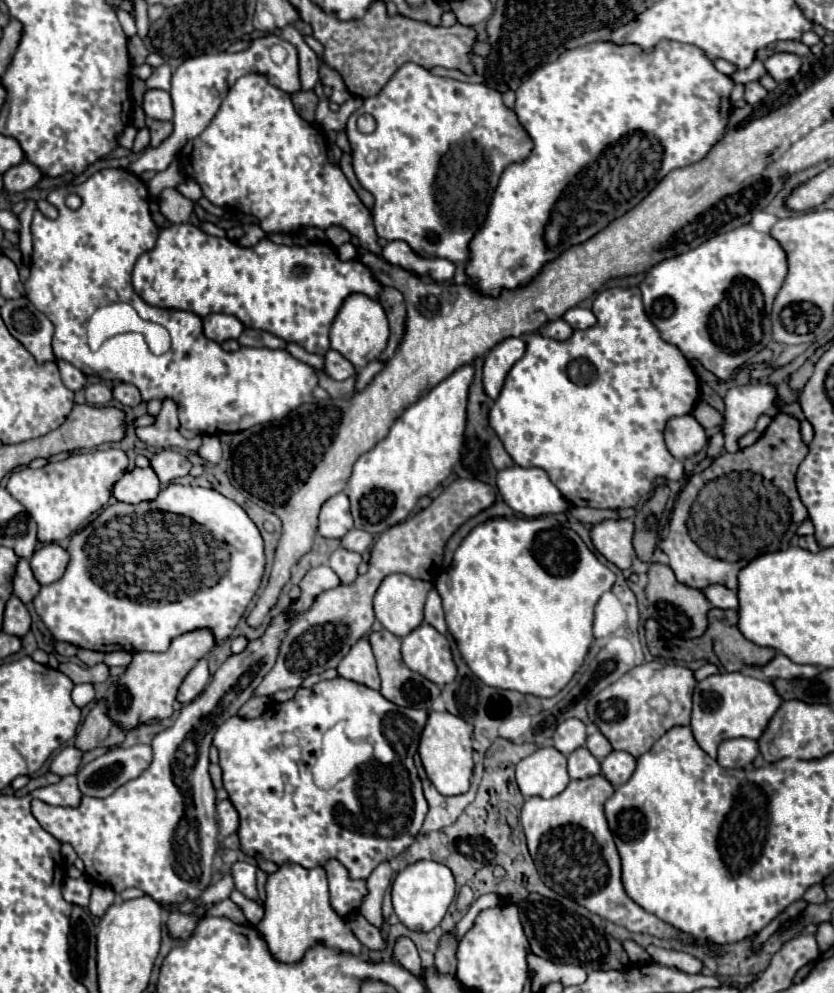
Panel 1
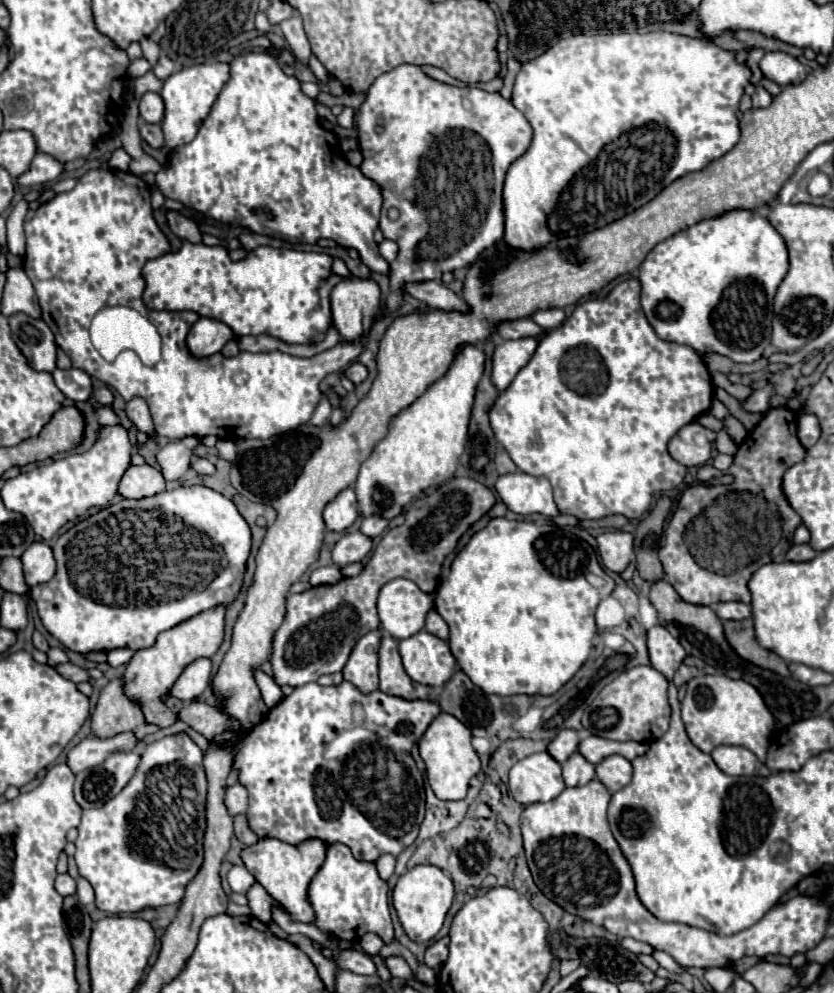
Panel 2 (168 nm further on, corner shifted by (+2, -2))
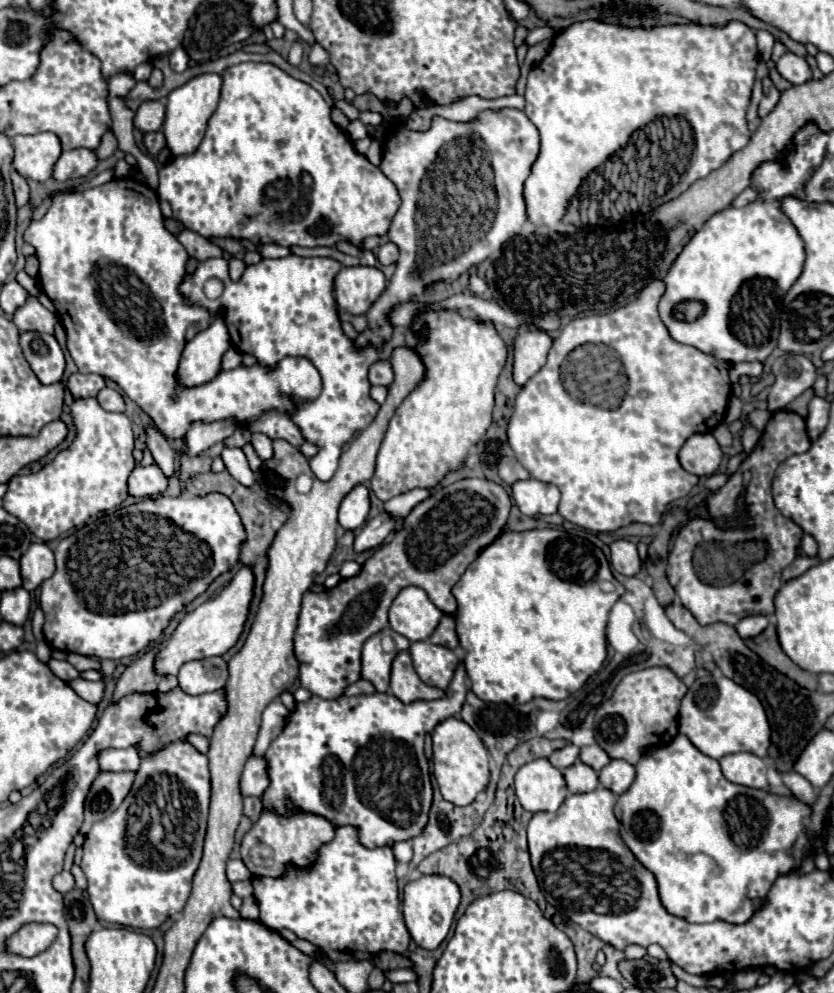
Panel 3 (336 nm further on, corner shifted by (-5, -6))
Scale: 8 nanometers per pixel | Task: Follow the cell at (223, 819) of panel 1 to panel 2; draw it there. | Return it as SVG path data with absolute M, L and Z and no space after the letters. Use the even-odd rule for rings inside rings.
M235 784L231 788L227 788L225 792L225 808L229 812L229 816L239 816L247 812L247 792L243 786Z

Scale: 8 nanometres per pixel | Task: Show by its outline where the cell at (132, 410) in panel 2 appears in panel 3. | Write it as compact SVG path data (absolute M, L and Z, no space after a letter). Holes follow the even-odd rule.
M148 428L148 450L154 456L154 464L170 478L174 474L174 452L154 428Z

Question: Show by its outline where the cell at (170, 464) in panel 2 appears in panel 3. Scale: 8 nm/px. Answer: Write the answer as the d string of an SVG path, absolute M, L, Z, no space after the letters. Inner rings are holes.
M198 420L186 432L188 454L198 456L202 450L206 450L206 448L214 446L216 442L228 438L238 426L240 424L236 420L218 420L218 422L212 422L212 424L204 424L204 422Z

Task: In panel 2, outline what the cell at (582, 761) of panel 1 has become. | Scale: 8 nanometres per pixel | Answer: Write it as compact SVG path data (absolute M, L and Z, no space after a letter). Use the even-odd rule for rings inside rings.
M575 752L563 766L563 780L567 786L583 786L595 778L595 766L589 764L579 752Z

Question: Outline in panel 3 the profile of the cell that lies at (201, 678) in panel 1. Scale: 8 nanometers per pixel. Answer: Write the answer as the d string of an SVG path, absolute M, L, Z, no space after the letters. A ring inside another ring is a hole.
M220 656L186 662L178 672L180 688L186 694L194 694L194 696L220 690L224 688L226 680L228 680L228 668Z

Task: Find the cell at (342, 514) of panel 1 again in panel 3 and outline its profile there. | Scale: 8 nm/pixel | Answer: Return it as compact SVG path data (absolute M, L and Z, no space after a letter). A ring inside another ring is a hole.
M358 484L342 500L338 510L338 522L344 530L356 530L366 522L368 510L370 510L370 490L364 484Z

